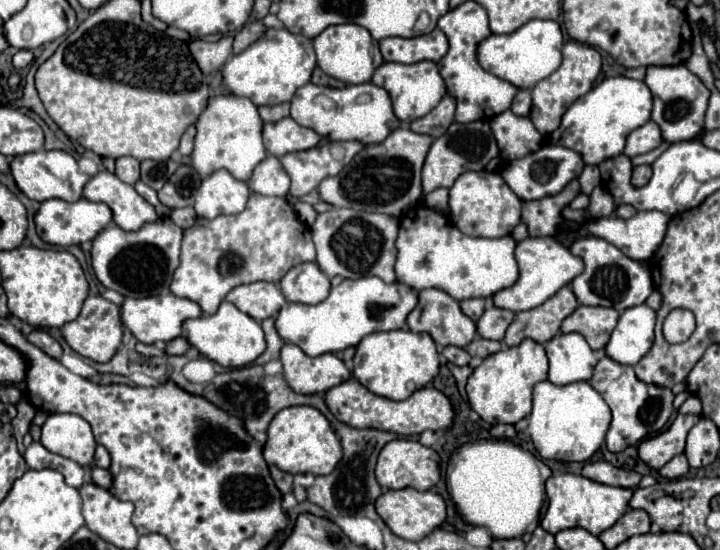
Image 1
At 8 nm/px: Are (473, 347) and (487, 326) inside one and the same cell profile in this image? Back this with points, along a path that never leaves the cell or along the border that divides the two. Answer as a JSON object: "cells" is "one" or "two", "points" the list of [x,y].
{"cells":"two","points":[[477,335],[488,340],[502,342]]}

